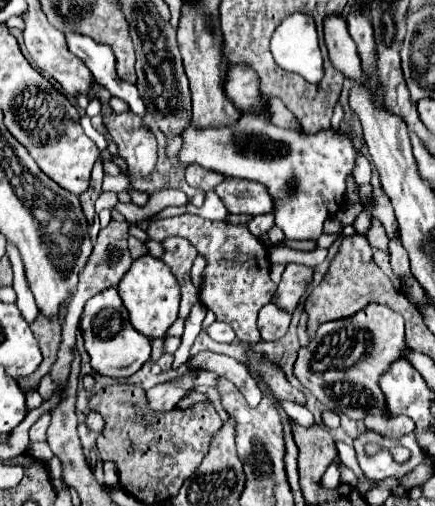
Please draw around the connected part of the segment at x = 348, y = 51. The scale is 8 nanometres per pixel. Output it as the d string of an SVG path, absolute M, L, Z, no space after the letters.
M329 16L325 20L325 46L333 68L345 78L357 82L357 78L361 78L361 60L341 16Z

